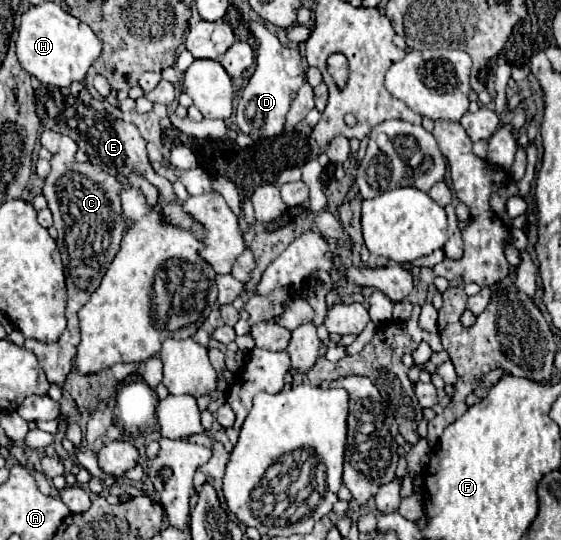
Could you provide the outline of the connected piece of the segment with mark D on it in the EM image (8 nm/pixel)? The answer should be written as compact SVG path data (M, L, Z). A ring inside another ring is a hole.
M249 22L249 28L261 44L257 48L255 74L251 76L251 80L247 82L247 86L243 88L239 96L239 104L235 110L235 122L241 132L257 140L257 138L271 138L283 132L289 106L295 100L299 88L305 84L305 70L303 70L303 58L299 50L283 46L275 34L271 34L265 26L257 22Z

